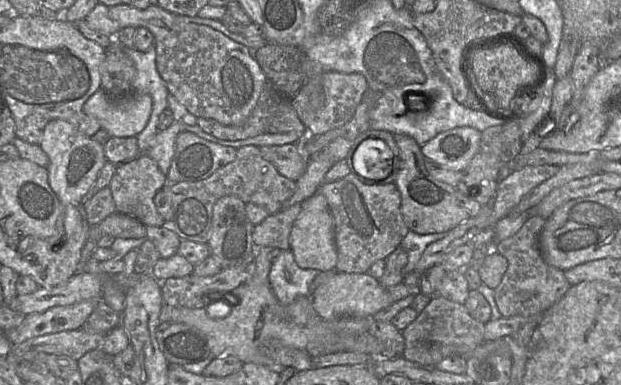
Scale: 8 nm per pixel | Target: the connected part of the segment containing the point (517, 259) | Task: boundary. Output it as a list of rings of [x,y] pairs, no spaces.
[[[529,215],[514,235],[499,241],[495,248],[507,259],[508,266],[499,285],[494,289],[494,301],[502,317],[540,316],[561,299],[571,285],[564,271],[547,264],[539,249],[539,236],[547,219]]]

